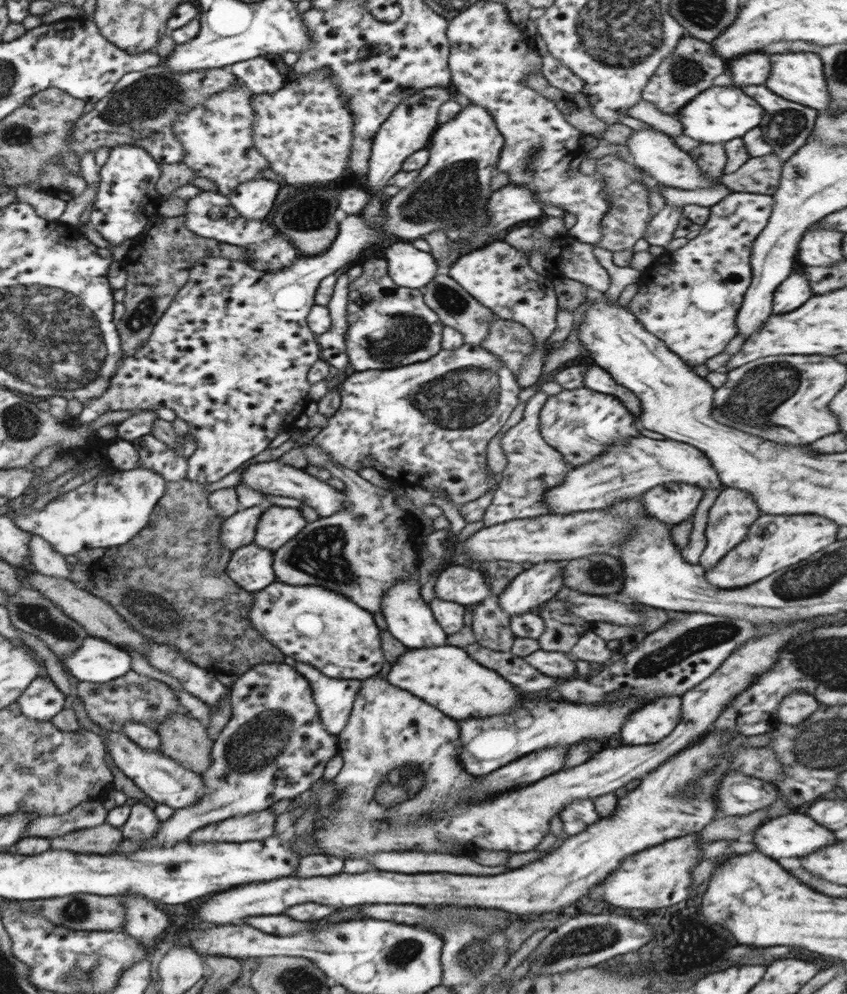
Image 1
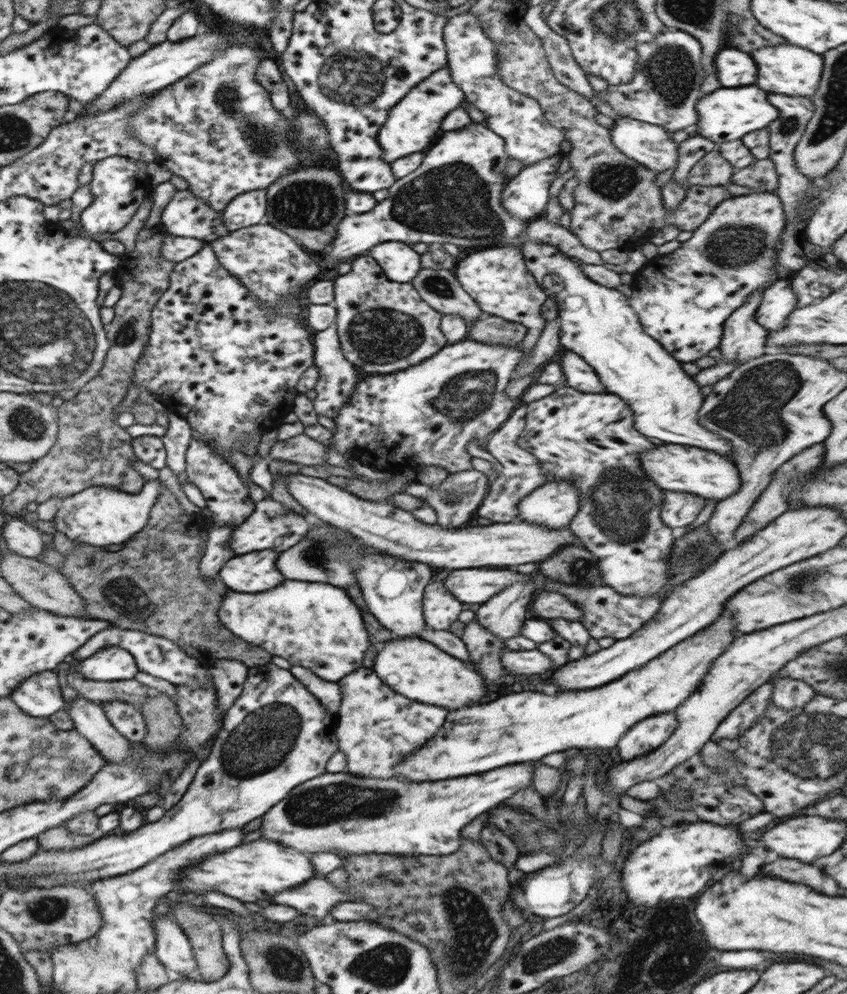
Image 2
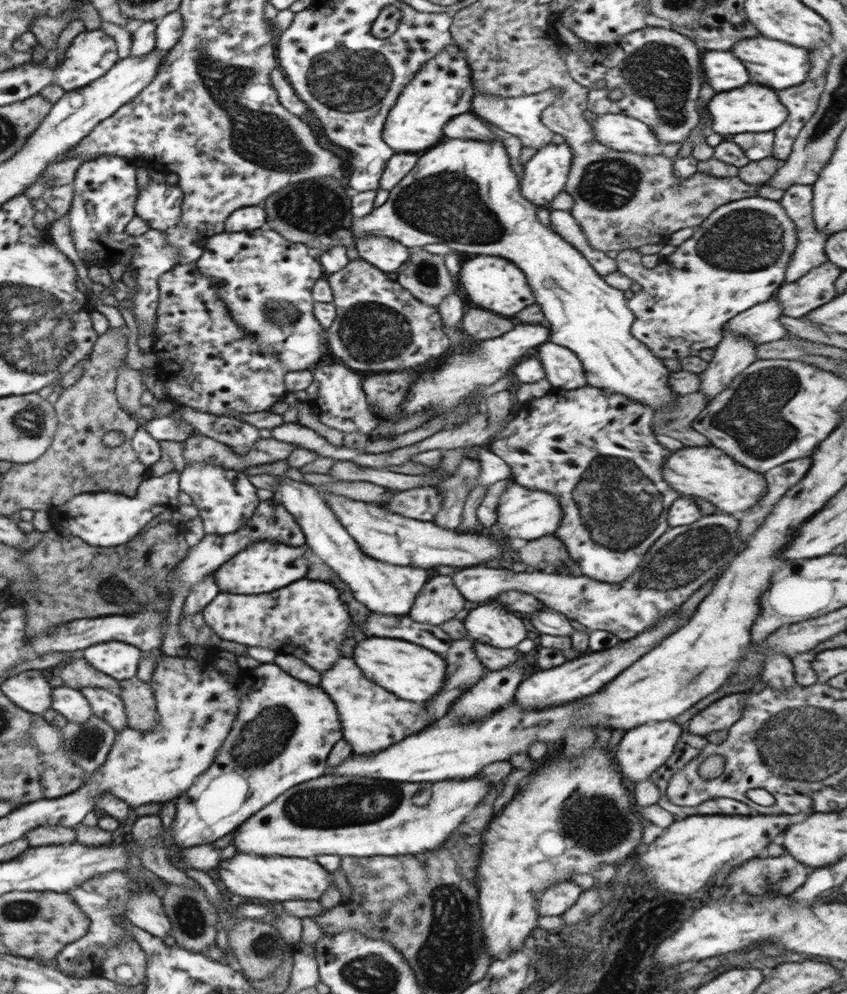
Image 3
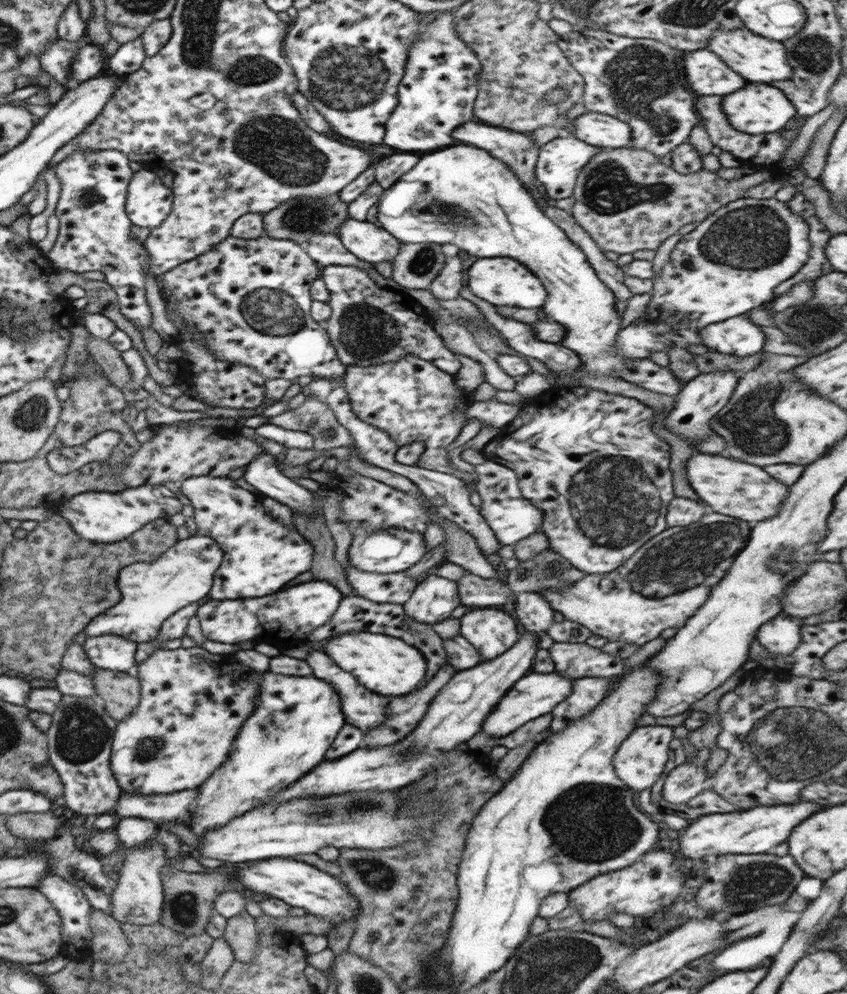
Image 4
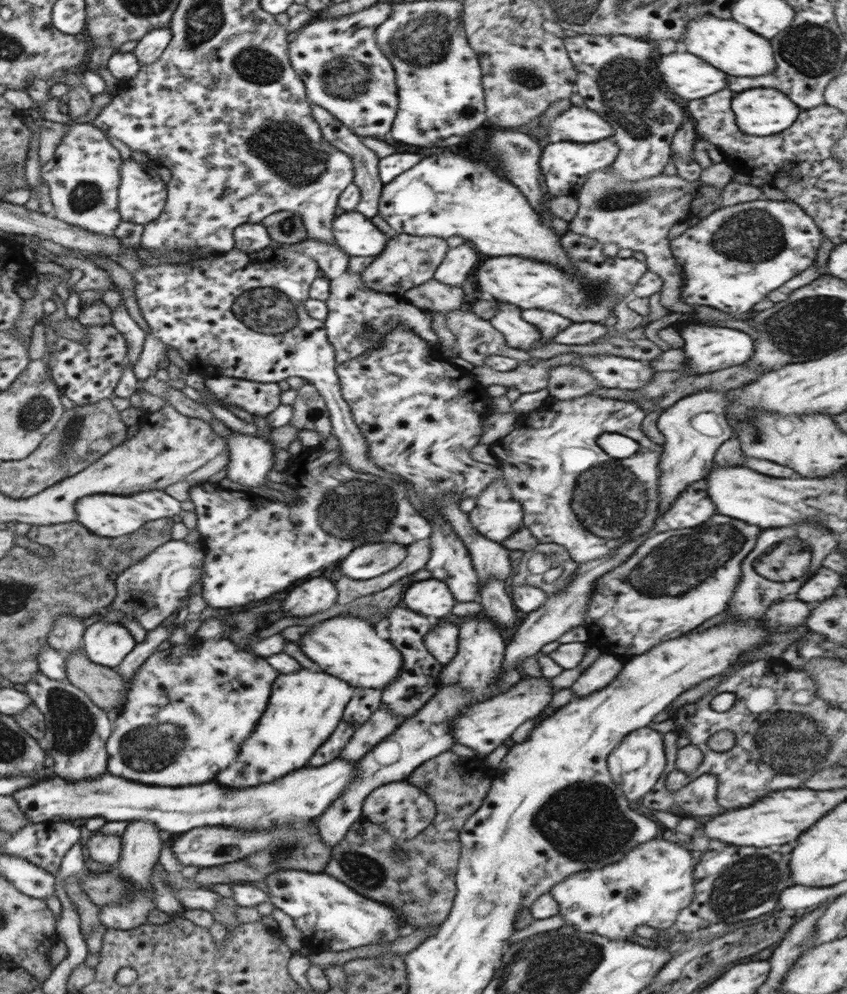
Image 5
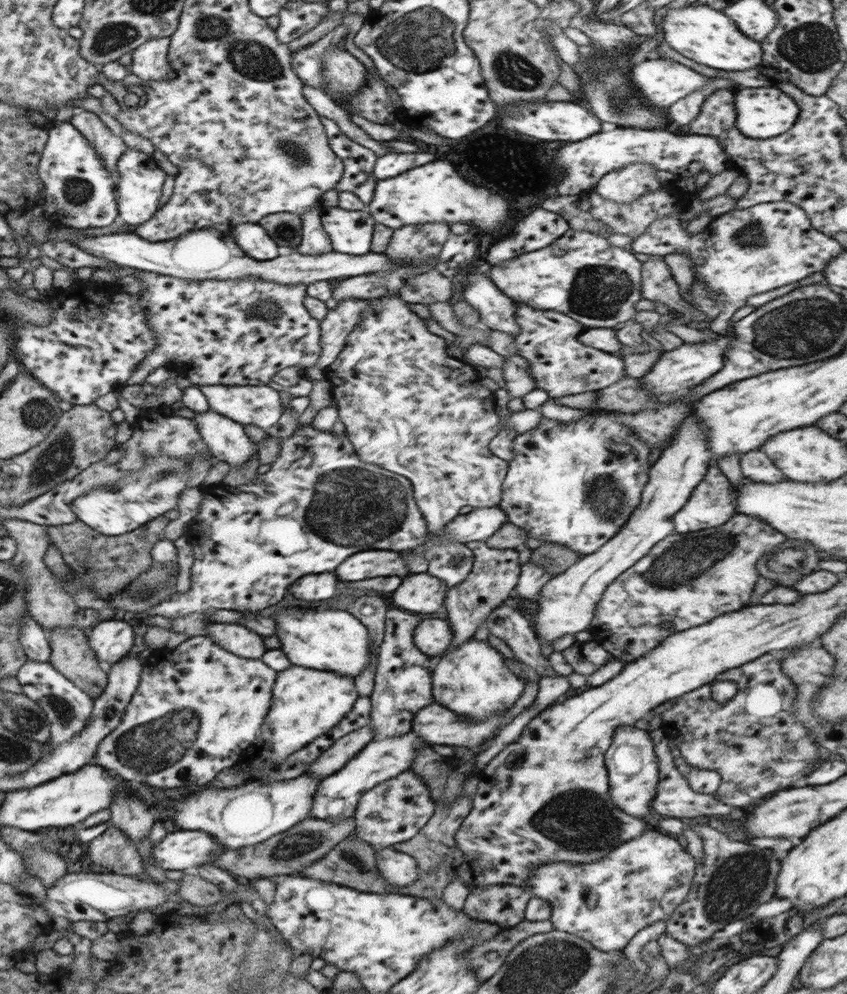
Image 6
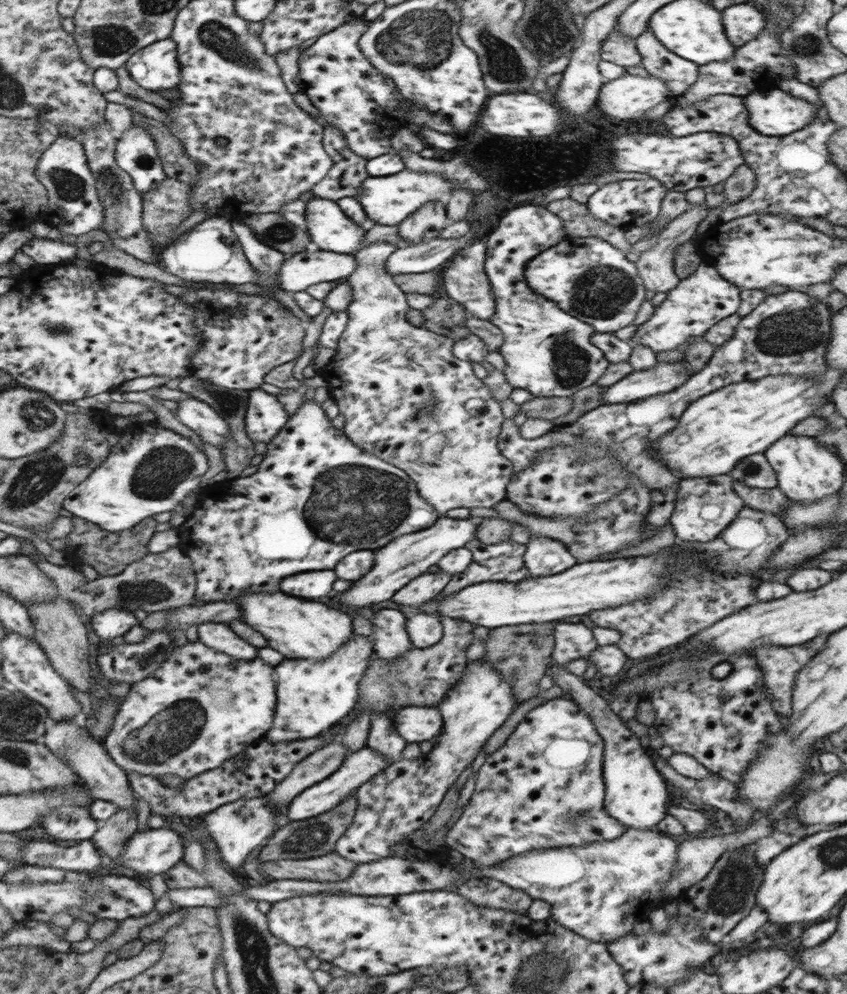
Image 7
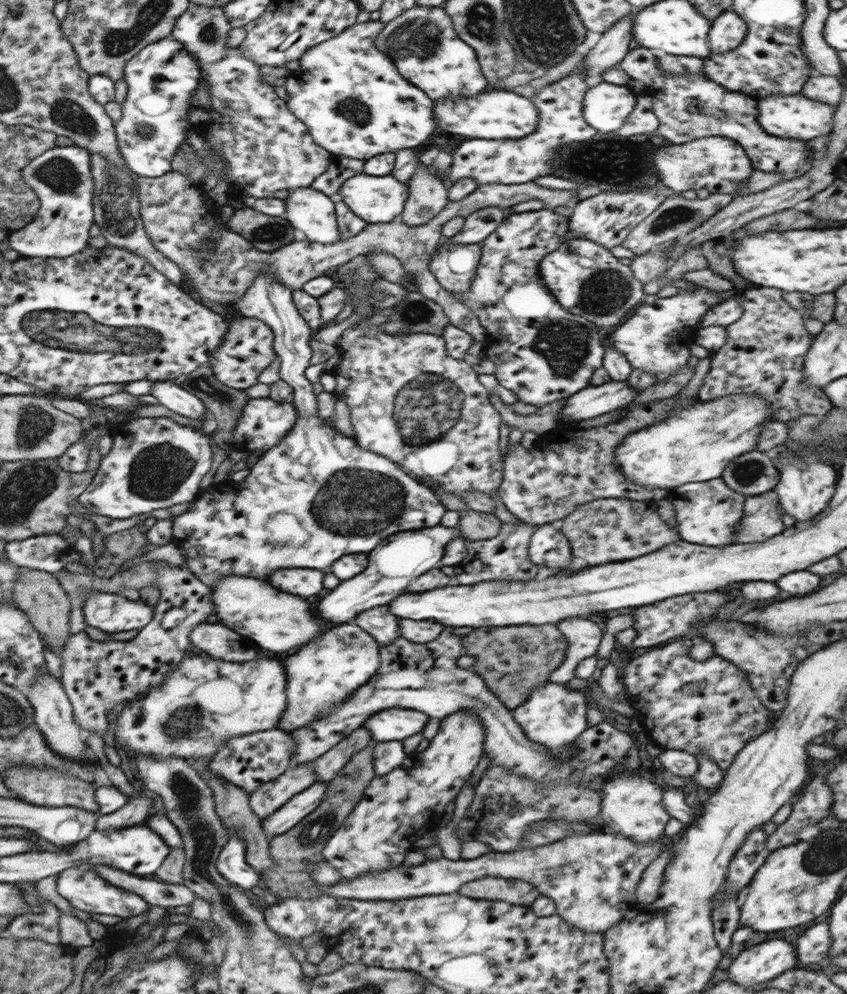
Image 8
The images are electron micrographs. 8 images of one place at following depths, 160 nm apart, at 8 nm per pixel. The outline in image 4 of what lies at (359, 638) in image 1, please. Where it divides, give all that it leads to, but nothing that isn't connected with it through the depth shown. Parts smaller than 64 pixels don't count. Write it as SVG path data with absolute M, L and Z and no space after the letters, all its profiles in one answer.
M312 580L298 586L292 586L284 592L278 592L276 598L250 598L248 600L214 600L207 598L200 604L197 616L200 620L202 634L208 640L237 644L250 639L254 644L268 642L276 646L280 654L302 658L304 634L310 632L332 618L340 604L340 590L328 582Z

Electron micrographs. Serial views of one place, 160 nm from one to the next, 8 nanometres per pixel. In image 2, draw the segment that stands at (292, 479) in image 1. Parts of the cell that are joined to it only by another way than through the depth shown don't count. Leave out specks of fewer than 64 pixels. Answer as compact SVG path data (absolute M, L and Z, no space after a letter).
M302 473L287 474L283 476L283 479L287 484L290 494L308 513L316 516L324 524L327 524L327 526L331 525L332 527L349 532L362 544L375 548L377 552L381 552L381 554L388 557L410 562L421 562L436 570L508 568L518 564L528 564L528 562L538 565L539 562L542 562L557 550L566 545L574 545L577 541L575 540L574 533L569 529L569 524L554 530L553 528L546 528L542 524L530 524L529 522L514 520L507 523L492 523L486 526L478 525L470 527L467 525L460 528L446 528L440 526L438 523L429 525L419 521L417 518L414 518L414 515L410 511L395 507L389 501L379 502L358 498L358 496L354 496L354 494L350 494L350 492L346 492L346 490L330 484L327 479L306 476L302 475Z

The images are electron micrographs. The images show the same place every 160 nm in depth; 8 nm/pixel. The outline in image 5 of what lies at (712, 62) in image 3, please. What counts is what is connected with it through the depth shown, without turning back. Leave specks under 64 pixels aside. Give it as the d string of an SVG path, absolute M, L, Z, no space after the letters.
M681 48L668 55L659 55L655 60L655 72L664 87L688 101L710 96L728 86L722 70L716 70Z

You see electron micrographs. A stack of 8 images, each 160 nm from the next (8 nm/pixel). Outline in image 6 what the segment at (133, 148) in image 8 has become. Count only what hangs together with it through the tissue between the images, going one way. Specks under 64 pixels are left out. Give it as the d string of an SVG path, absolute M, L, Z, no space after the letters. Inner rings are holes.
M170 37L153 38L131 52L129 72L144 80L168 80L175 78L170 66L168 51ZM128 147L118 159L119 172L117 190L117 203L119 215L127 225L141 225L150 220L157 211L158 200L162 196L162 184L166 180L167 173L159 167L152 156L144 152Z

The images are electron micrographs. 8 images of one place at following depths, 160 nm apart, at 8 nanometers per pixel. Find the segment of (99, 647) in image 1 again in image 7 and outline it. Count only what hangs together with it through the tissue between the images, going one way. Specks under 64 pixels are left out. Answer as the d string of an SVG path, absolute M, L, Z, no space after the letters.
M110 607L93 614L92 628L94 632L107 645L115 644L111 642L114 638L120 638L128 629L140 624L136 615L132 611L126 609L117 609Z

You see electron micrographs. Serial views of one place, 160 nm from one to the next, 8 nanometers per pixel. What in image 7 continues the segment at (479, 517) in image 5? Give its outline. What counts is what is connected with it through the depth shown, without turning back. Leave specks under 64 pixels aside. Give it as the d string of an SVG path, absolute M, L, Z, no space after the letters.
M444 516L439 517L430 528L394 538L388 546L374 552L372 570L366 576L362 576L360 580L356 580L350 590L344 592L344 596L340 598L340 606L344 606L344 608L366 608L366 606L390 600L400 588L404 588L406 584L410 583L410 580L414 580L421 573L428 573L428 568L437 564L450 550L462 548L467 542L474 539L476 529L477 523L470 517L452 519Z

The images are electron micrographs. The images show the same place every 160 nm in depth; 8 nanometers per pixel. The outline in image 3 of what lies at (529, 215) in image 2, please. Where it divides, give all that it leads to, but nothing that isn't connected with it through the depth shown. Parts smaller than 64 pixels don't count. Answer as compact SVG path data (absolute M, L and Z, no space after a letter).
M548 143L524 164L521 193L538 208L548 206L560 192L571 171L572 149L566 144Z

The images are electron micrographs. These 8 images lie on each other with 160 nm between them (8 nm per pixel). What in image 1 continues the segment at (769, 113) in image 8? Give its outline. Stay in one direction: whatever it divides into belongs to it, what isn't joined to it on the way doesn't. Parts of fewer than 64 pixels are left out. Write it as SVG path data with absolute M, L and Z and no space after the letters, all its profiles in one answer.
M714 86L714 88L704 90L702 94L698 94L692 102L688 102L688 106L684 106L682 114L676 118L680 118L680 122L684 126L684 135L701 143L723 144L740 138L748 130L756 128L762 122L764 115L765 110L762 110L762 106L758 102L754 102L754 98L746 96L740 88Z

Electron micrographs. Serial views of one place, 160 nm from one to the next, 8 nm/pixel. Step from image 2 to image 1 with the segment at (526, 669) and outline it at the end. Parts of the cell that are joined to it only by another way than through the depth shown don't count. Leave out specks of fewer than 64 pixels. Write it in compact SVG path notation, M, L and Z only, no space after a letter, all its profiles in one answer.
M538 649L525 656L525 661L531 664L536 670L549 677L558 678L579 678L576 671L574 659L570 654L564 652L546 652Z

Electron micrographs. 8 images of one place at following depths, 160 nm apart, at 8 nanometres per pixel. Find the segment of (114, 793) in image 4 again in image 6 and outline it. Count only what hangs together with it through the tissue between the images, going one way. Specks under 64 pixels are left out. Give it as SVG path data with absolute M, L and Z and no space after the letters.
M28 659L18 669L15 676L23 688L23 693L31 698L46 712L51 730L48 746L53 747L72 737L77 737L92 720L89 720L93 711L93 698L80 690L71 680L60 674L49 662Z

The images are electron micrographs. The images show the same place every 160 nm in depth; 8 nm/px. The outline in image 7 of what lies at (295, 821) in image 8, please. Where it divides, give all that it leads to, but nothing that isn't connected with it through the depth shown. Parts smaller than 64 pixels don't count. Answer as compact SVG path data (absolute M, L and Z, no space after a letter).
M367 746L347 755L343 763L338 767L338 770L335 770L334 774L330 774L329 778L321 780L318 784L314 784L314 786L310 786L305 792L293 798L287 808L288 819L290 819L290 822L302 821L320 816L320 814L326 814L328 810L334 810L340 802L346 800L346 797L354 794L358 788L362 787L362 784L370 782L370 778L374 778L378 772L384 770L388 765L390 764L387 758L384 758L379 752L375 752L375 750Z

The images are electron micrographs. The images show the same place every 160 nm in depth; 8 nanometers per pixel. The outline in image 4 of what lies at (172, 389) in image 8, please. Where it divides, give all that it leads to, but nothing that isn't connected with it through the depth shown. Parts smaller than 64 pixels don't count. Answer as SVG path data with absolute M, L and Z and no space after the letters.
M260 453L244 469L244 480L252 484L258 494L273 498L303 515L309 517L315 515L317 500L313 498L314 492L281 473L280 466L273 455Z

